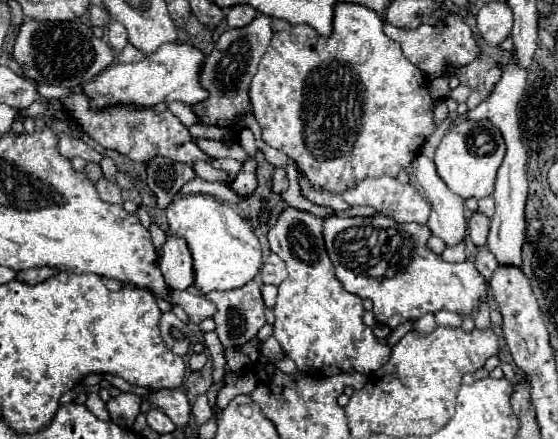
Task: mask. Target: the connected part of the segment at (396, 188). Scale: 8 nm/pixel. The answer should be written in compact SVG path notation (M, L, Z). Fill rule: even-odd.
M392 176L364 178L340 196L348 206L374 206L380 214L392 216L398 222L426 224L430 216L426 200L410 184L402 184Z

